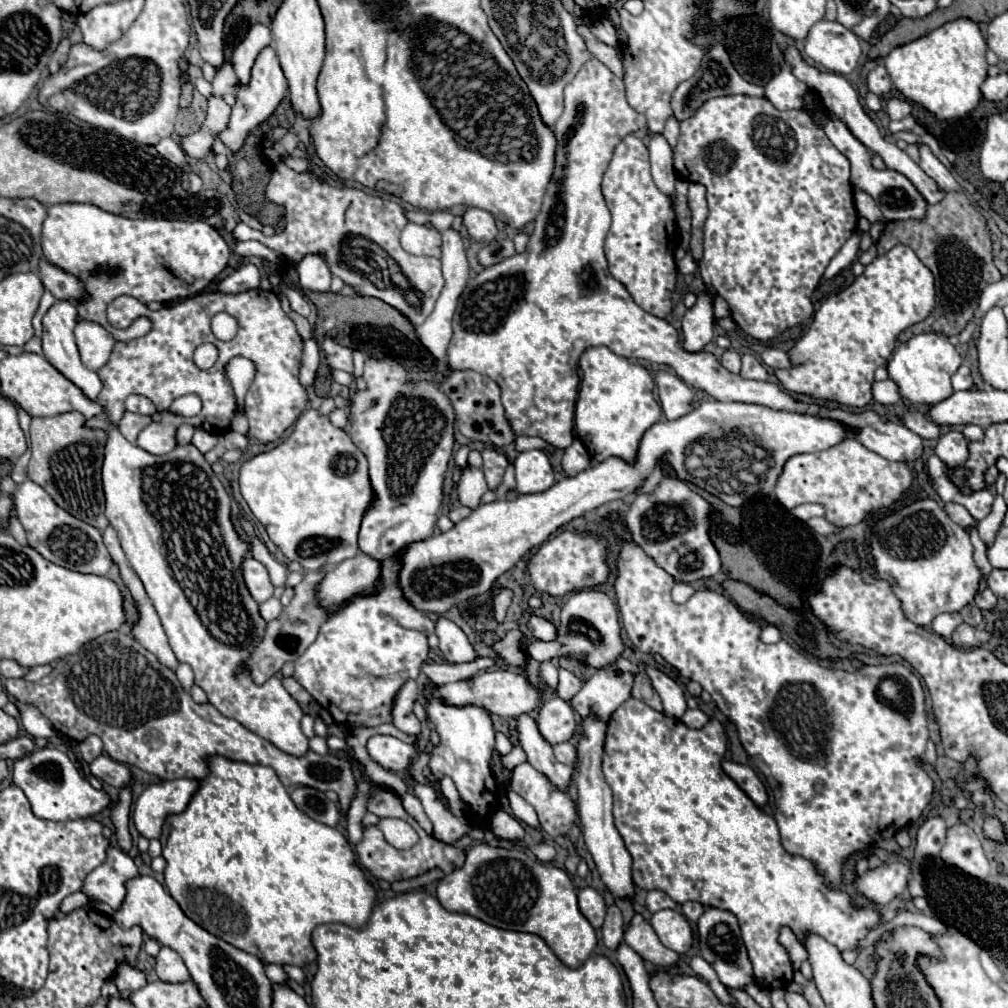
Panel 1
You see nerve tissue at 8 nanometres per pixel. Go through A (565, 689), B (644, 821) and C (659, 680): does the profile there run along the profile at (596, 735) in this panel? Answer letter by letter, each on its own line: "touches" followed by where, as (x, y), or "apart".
A: apart
B: touches (626, 848)
C: apart

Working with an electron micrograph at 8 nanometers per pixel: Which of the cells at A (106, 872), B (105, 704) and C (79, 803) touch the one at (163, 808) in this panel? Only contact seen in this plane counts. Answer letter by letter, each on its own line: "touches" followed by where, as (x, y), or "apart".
A: apart
B: touches (178, 778)
C: apart

